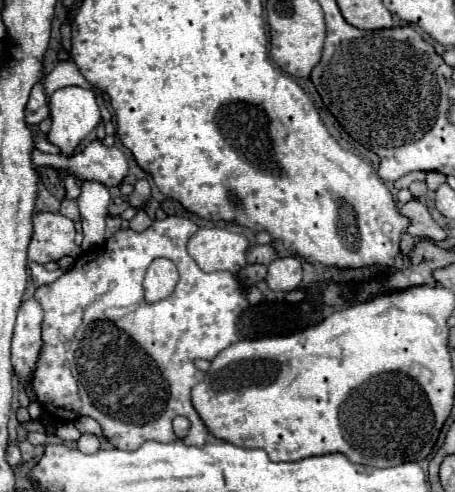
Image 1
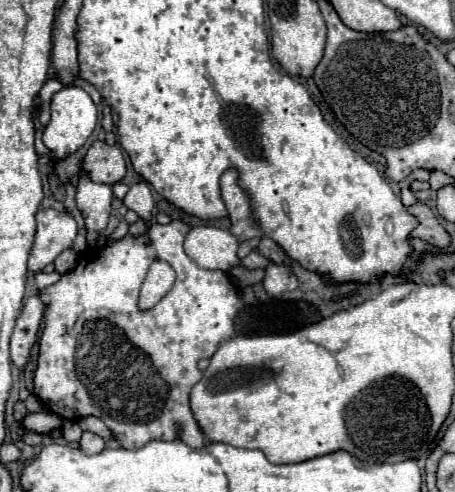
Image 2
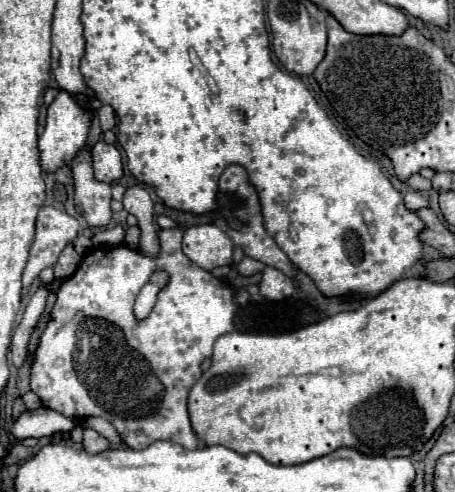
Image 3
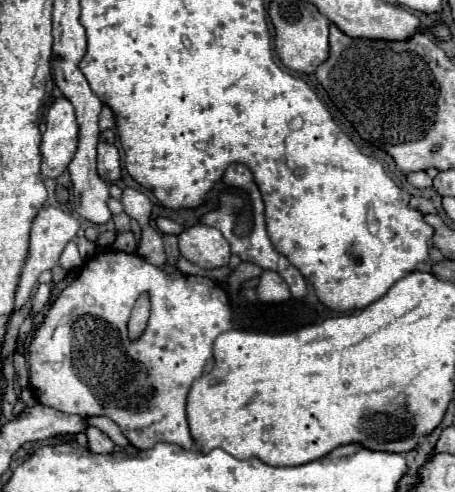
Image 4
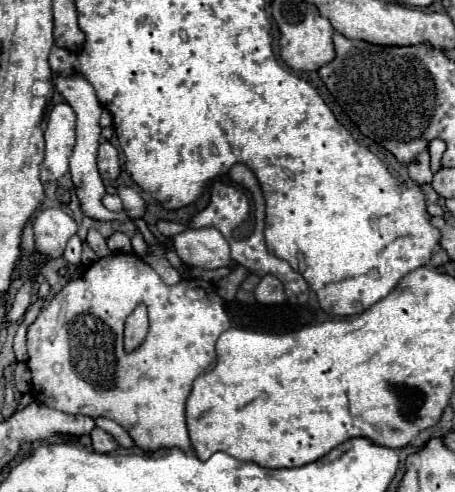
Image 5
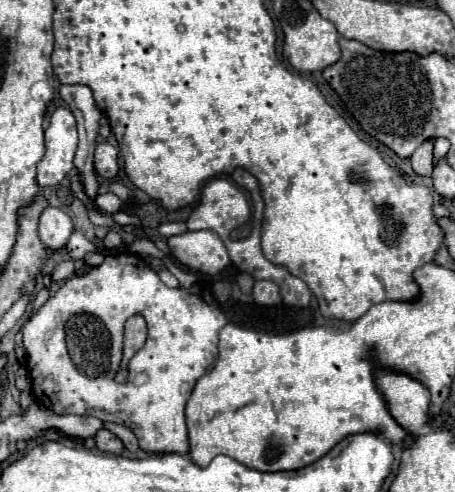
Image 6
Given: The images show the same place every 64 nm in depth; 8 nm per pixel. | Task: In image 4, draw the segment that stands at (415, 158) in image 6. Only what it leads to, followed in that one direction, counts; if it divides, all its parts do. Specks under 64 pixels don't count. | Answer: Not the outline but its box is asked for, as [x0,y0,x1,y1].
[408,172,432,190]

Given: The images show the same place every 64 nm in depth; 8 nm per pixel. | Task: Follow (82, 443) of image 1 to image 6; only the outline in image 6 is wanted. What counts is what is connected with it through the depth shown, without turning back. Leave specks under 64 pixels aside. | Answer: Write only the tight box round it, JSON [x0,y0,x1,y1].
[94,428,124,454]

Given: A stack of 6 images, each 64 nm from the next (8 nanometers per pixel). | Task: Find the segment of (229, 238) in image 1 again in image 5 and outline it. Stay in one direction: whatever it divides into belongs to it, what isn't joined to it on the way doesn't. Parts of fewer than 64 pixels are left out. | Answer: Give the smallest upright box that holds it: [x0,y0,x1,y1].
[174,228,230,268]

